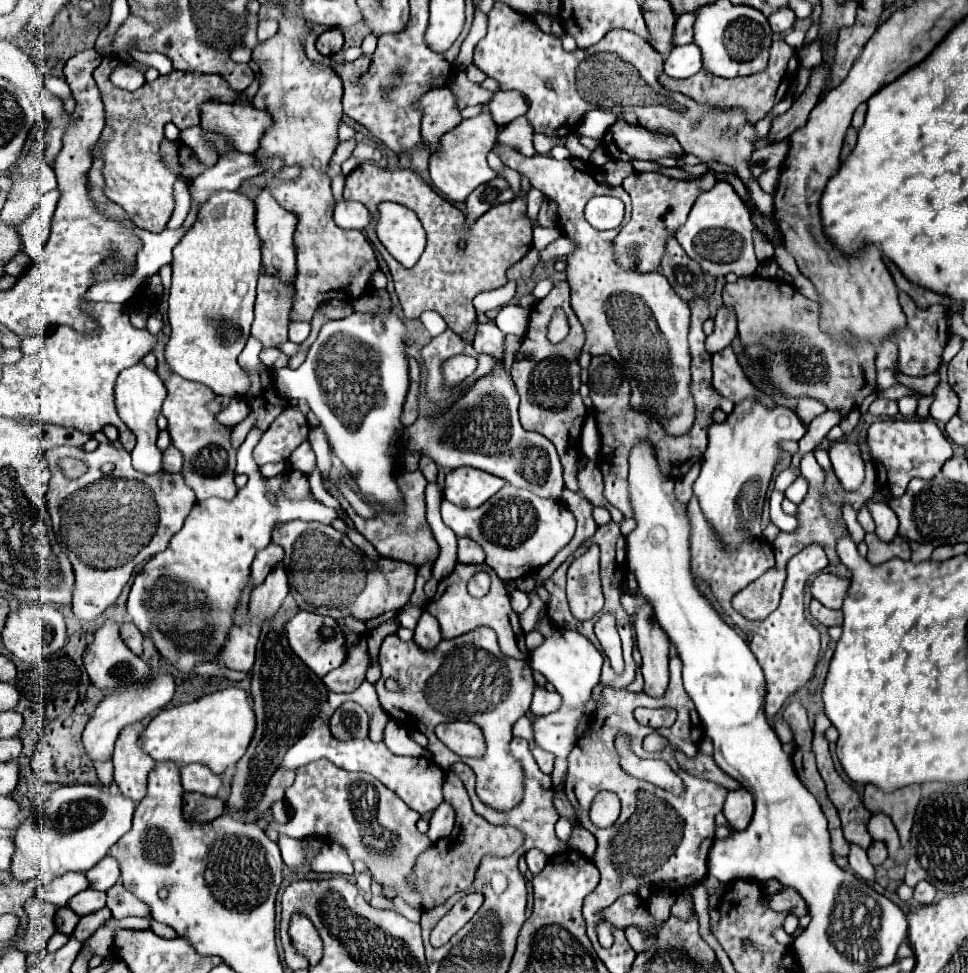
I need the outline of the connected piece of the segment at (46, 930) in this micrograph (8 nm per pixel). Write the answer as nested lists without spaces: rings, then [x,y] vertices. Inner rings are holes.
[[[31,897],[31,899],[27,899],[23,909],[29,915],[27,931],[21,937],[23,939],[23,951],[33,953],[33,951],[39,951],[39,949],[47,947],[47,941],[57,931],[53,919],[55,919],[55,911],[59,907],[53,905],[53,903],[41,901],[39,897]]]

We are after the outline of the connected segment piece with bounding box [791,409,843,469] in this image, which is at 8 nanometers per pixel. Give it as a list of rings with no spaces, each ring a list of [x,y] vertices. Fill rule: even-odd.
[[[833,409],[833,411],[825,411],[823,415],[815,417],[815,419],[809,423],[809,429],[807,429],[805,437],[799,441],[799,453],[793,455],[791,467],[797,469],[797,467],[799,467],[799,457],[801,457],[801,453],[813,451],[813,449],[827,437],[829,429],[831,429],[833,425],[839,425],[841,421],[843,421],[843,415],[841,415],[837,409]]]

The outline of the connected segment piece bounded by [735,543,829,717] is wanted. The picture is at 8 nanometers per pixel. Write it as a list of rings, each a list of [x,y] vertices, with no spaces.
[[[809,545],[803,551],[799,551],[789,563],[787,563],[787,581],[781,593],[781,605],[777,611],[773,611],[765,621],[747,621],[739,619],[735,625],[753,631],[753,641],[751,641],[751,651],[757,657],[765,681],[767,681],[767,703],[765,711],[769,717],[775,717],[779,709],[785,705],[785,701],[799,689],[803,687],[811,675],[813,667],[817,661],[819,653],[819,631],[805,619],[803,613],[803,589],[809,579],[809,575],[823,571],[829,565],[829,559],[821,545]]]

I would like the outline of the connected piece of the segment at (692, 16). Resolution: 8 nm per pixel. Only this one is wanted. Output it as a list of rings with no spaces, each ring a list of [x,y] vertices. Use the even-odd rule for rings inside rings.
[[[683,13],[677,17],[673,43],[675,45],[687,45],[693,41],[693,23],[697,19],[697,13]]]

